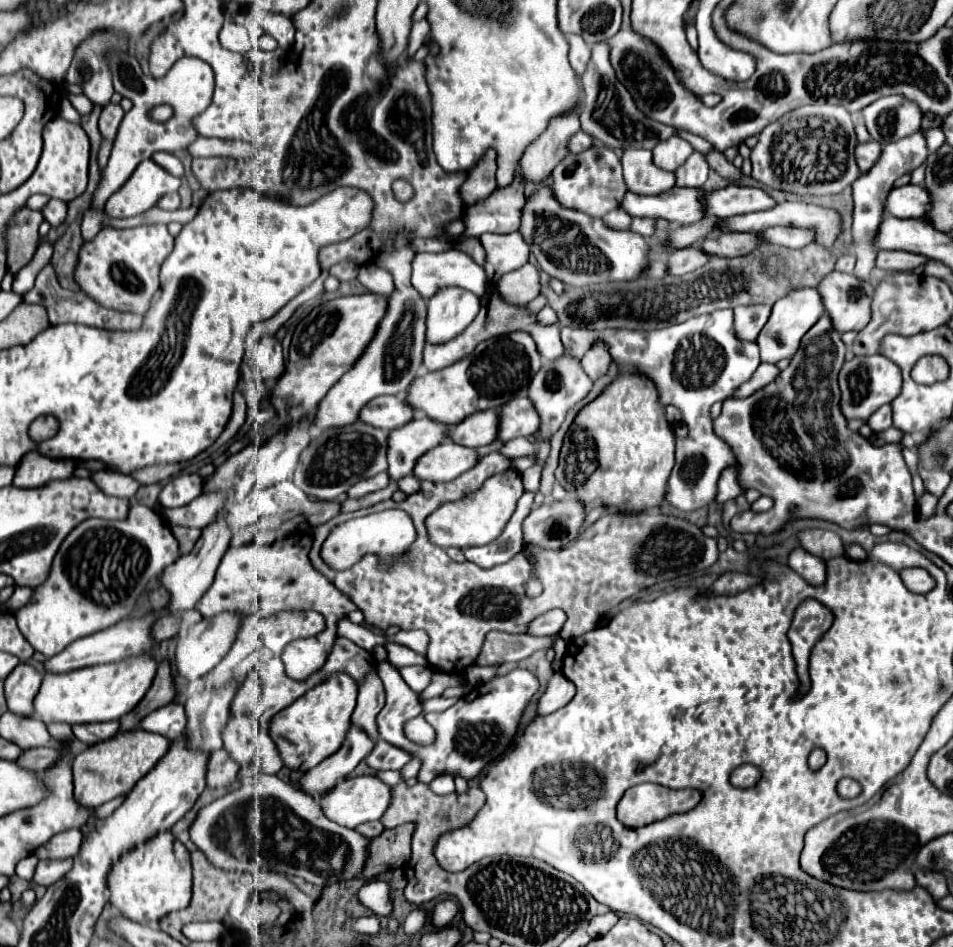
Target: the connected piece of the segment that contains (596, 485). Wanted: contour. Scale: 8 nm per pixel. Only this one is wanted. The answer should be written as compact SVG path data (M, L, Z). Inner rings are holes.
M621 372L593 402L583 406L575 416L569 432L565 434L555 478L565 490L573 490L575 498L581 498L585 504L599 498L607 508L619 508L623 512L657 510L665 496L665 486L673 464L675 434L669 420L665 418L665 406L659 402L655 384L647 376Z

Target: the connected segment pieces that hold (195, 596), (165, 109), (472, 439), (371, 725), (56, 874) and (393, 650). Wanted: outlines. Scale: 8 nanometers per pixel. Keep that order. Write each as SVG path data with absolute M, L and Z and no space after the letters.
M223 508L215 516L215 520L201 530L201 536L199 536L195 548L187 556L179 558L177 562L173 562L171 566L167 566L163 570L161 582L171 592L171 604L169 604L167 612L177 614L179 610L195 608L195 604L201 598L201 594L211 586L215 570L217 570L219 562L221 562L221 554L225 554L225 550L229 548L229 542L231 542L231 524L227 522L227 510Z
M159 104L159 106L155 106L153 110L151 110L151 114L149 114L155 122L167 122L171 116L173 116L173 108L169 106L169 104Z
M481 410L463 418L459 424L449 426L447 436L451 442L467 448L491 444L497 438L497 410Z
M371 670L363 680L361 680L361 688L359 688L359 698L357 698L357 708L353 712L351 722L355 726L361 726L361 730L365 730L369 734L369 738L373 738L375 742L377 738L377 724L375 718L379 714L379 710L385 706L385 688L383 682L377 674L377 670Z
M61 858L61 860L41 860L35 876L33 876L33 884L35 886L49 886L53 882L57 882L59 878L63 878L73 866L73 858Z
M387 644L385 646L387 652L389 652L389 660L395 664L395 666L405 666L405 664L419 664L419 660L427 660L425 654L419 654L419 652L413 652L405 646L399 646L399 644Z

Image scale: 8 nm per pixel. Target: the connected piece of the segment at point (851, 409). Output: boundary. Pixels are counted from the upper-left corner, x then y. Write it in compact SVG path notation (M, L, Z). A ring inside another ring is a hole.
M881 354L853 356L841 368L839 386L841 386L841 410L845 418L847 420L853 420L853 418L867 420L877 408L897 398L897 394L901 392L901 370L897 364L893 364L889 358Z

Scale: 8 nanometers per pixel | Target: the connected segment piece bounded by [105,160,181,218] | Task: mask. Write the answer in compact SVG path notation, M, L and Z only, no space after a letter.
M143 160L131 178L107 200L105 214L111 218L137 216L155 206L163 194L175 192L179 184L179 178L163 170L159 164Z

